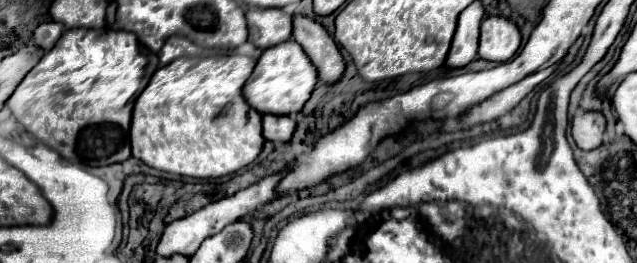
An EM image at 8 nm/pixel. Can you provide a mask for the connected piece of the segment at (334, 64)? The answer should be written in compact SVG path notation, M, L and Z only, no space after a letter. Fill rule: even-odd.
M297 16L293 20L293 40L301 44L305 54L315 64L319 72L319 82L339 82L339 78L343 78L345 60L333 38L319 22Z

